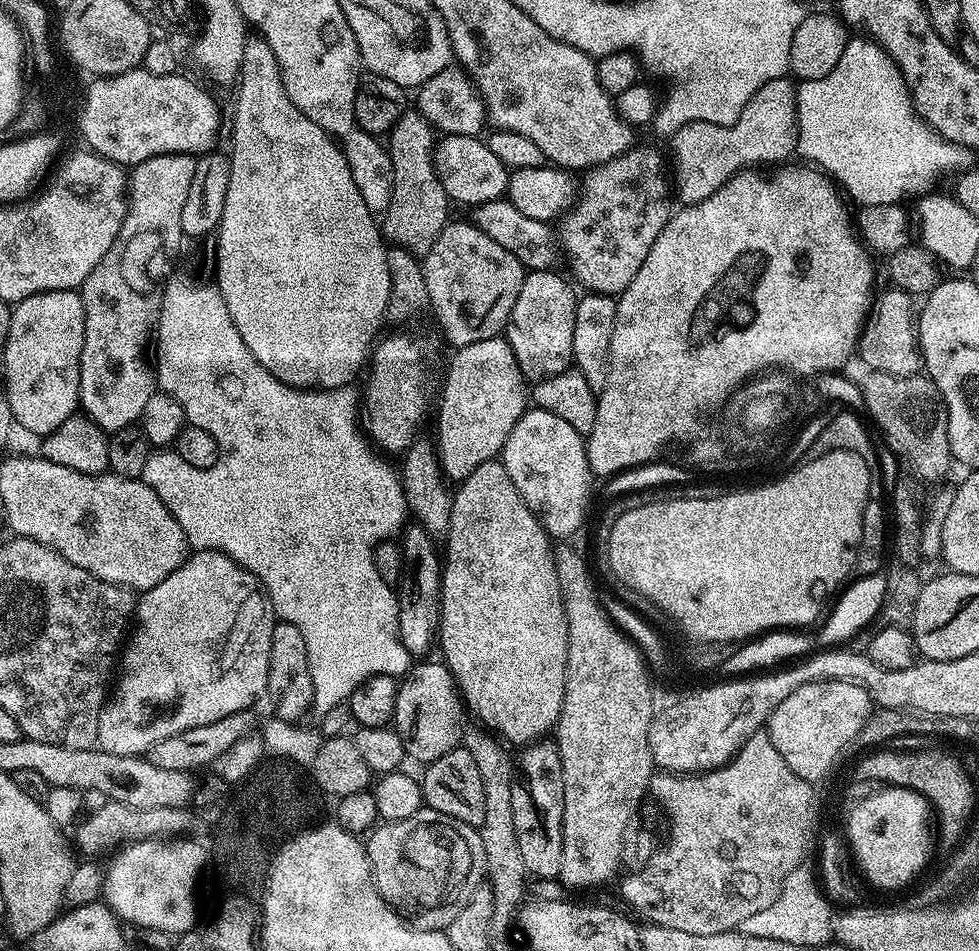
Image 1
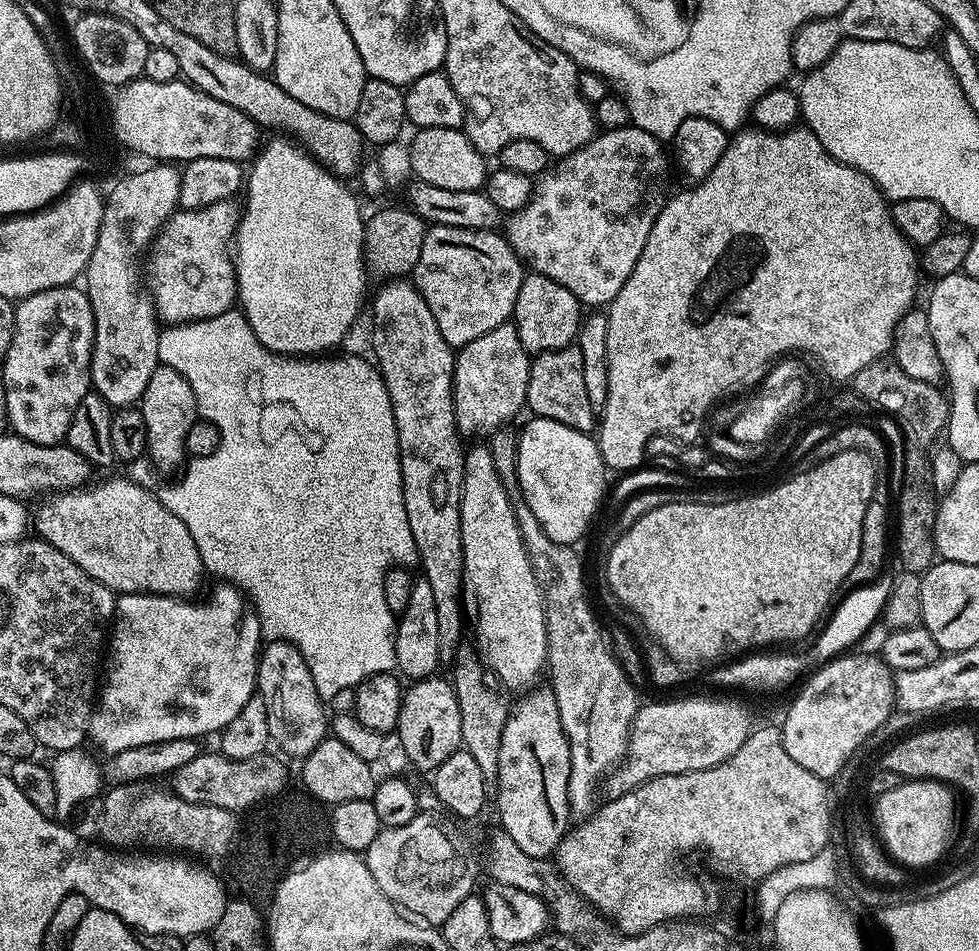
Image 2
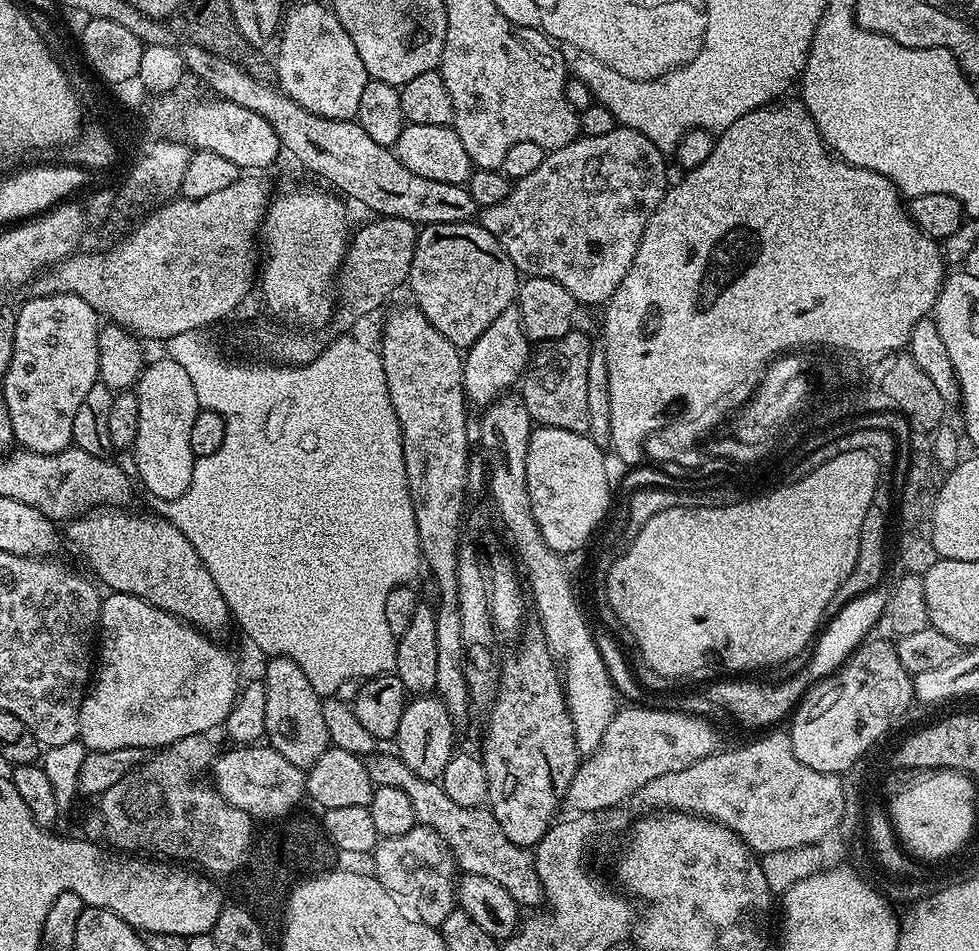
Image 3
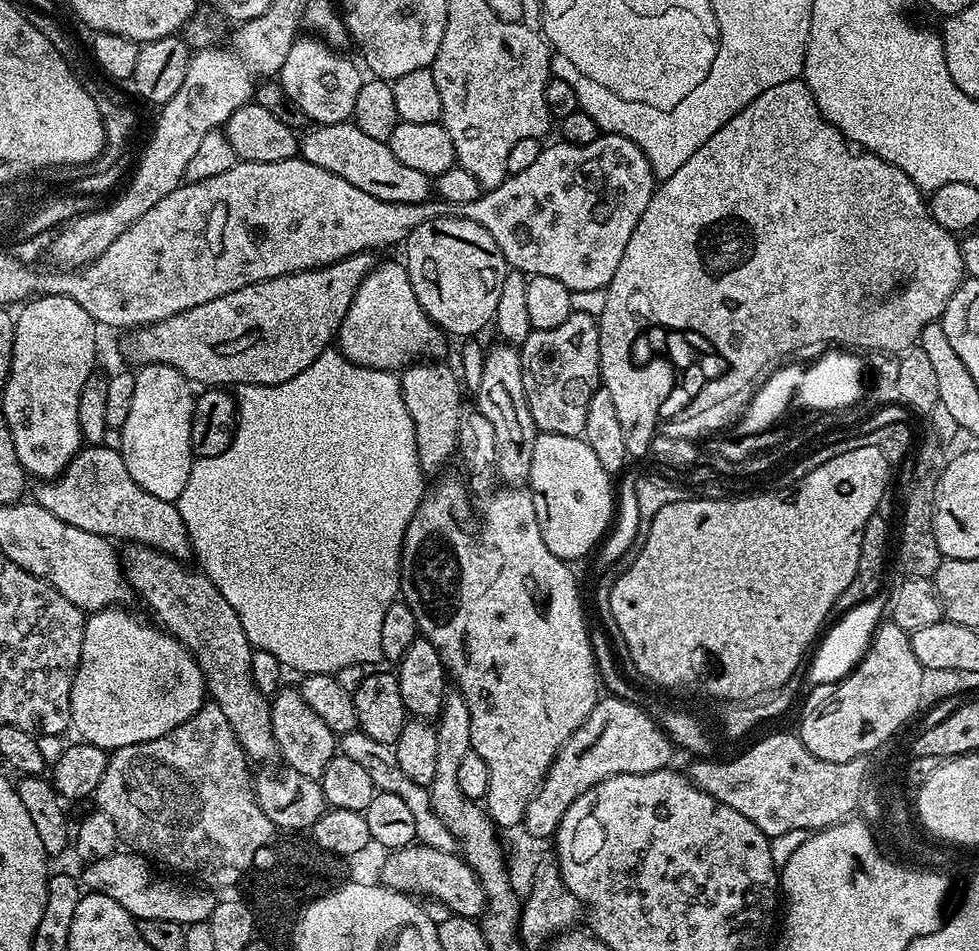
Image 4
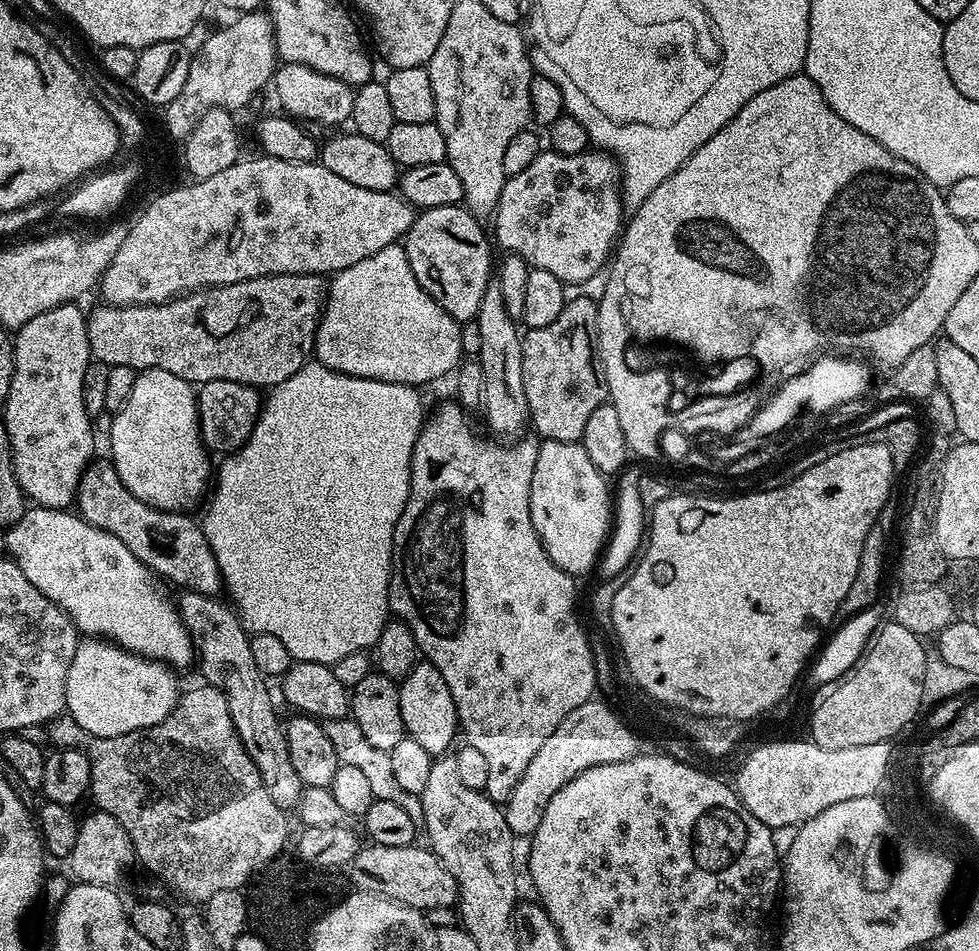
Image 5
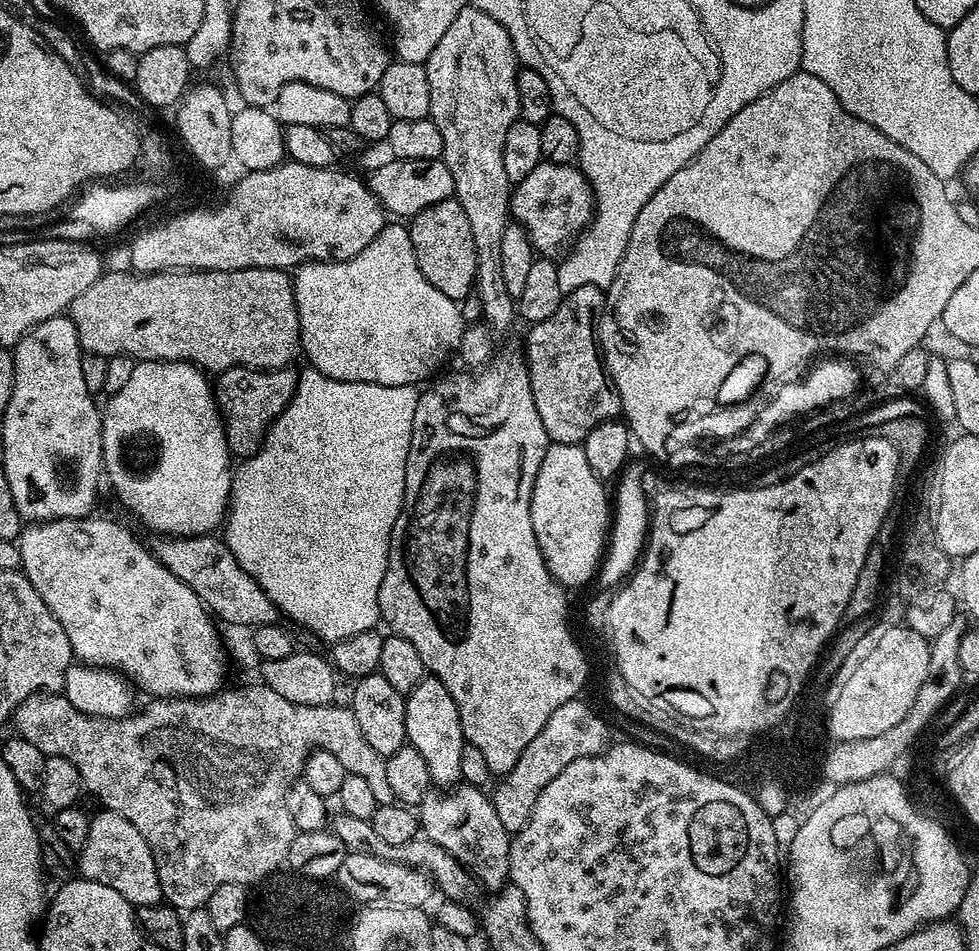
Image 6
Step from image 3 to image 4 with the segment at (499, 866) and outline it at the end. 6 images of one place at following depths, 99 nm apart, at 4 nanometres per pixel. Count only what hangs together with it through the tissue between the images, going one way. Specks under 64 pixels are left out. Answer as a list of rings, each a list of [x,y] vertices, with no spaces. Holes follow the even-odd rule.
[[[355,730],[339,737],[338,748],[343,756],[351,758],[352,761],[358,762],[358,766],[365,768],[366,774],[370,774],[370,782],[374,782],[377,790],[398,794],[398,798],[406,802],[406,807],[414,813],[414,826],[419,843],[443,852],[453,851],[457,847],[455,836],[444,825],[440,815],[432,809],[431,791],[425,785],[412,781],[407,774],[402,774],[402,766],[398,766],[398,758],[393,745],[374,742],[374,738],[370,738],[365,732]]]

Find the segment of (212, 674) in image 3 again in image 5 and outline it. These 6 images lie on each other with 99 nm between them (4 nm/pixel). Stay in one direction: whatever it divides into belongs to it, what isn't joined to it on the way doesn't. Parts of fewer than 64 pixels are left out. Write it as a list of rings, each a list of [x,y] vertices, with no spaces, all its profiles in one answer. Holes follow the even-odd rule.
[[[103,638],[81,639],[66,678],[67,715],[72,716],[89,736],[121,736],[127,732],[137,732],[139,728],[149,728],[166,719],[175,708],[178,699],[176,676],[177,673],[167,664],[128,652]]]

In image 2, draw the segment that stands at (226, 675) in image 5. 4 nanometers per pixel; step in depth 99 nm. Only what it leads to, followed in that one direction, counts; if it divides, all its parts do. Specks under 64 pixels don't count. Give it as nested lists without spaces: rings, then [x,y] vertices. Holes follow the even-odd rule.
[[[116,476],[113,480],[100,480],[87,486],[70,488],[49,495],[34,510],[34,532],[39,539],[62,550],[70,562],[82,566],[90,578],[102,582],[117,594],[143,592],[145,596],[178,596],[188,598],[200,584],[200,575],[206,569],[190,538],[190,530],[156,496],[150,487],[143,488],[132,480]]]

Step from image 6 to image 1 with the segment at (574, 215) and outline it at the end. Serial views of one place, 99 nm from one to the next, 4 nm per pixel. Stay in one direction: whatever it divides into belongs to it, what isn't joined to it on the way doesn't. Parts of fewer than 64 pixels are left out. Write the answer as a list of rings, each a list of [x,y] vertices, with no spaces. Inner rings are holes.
[[[633,146],[627,152],[598,164],[595,168],[583,173],[584,185],[579,185],[578,195],[574,203],[564,212],[559,221],[558,244],[562,256],[568,259],[568,268],[572,271],[571,279],[581,289],[589,293],[600,292],[603,296],[619,297],[621,292],[634,282],[634,274],[642,270],[642,262],[646,262],[646,254],[650,254],[650,246],[662,234],[666,222],[672,217],[674,200],[670,195],[669,177],[664,177],[664,160],[652,148]]]

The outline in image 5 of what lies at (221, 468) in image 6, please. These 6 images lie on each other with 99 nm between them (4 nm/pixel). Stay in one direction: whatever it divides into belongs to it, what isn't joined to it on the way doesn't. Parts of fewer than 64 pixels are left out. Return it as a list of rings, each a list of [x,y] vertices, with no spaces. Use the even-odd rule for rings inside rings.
[[[157,368],[143,369],[136,377],[134,388],[130,390],[130,396],[126,398],[126,406],[122,406],[119,412],[115,413],[111,419],[112,429],[108,432],[108,444],[112,447],[110,459],[113,466],[118,470],[118,478],[122,480],[122,486],[126,486],[126,490],[130,490],[130,494],[134,494],[134,498],[138,498],[154,508],[160,508],[164,512],[179,512],[187,509],[185,508],[187,504],[194,503],[203,494],[204,487],[206,487],[206,492],[210,484],[210,472],[208,476],[209,453],[204,447],[203,440],[200,439],[200,406],[198,403],[198,392],[193,385],[187,384],[182,378],[178,378],[178,374],[170,374],[166,370],[158,370]]]

